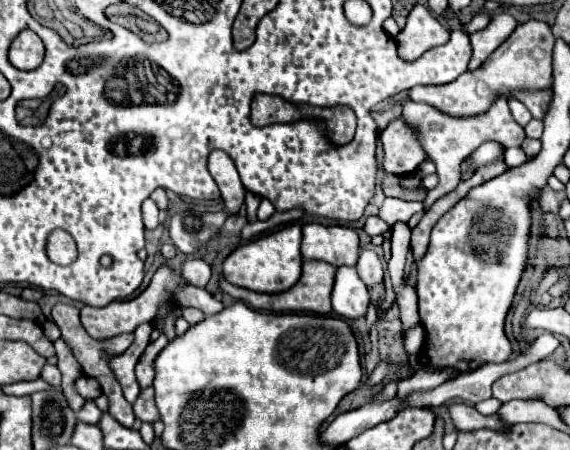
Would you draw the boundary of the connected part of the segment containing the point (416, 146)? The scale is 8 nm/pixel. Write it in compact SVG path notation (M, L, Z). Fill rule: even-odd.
M395 118L381 132L383 136L383 170L395 176L413 174L421 162L429 160L421 148L417 130L411 128L403 118Z

